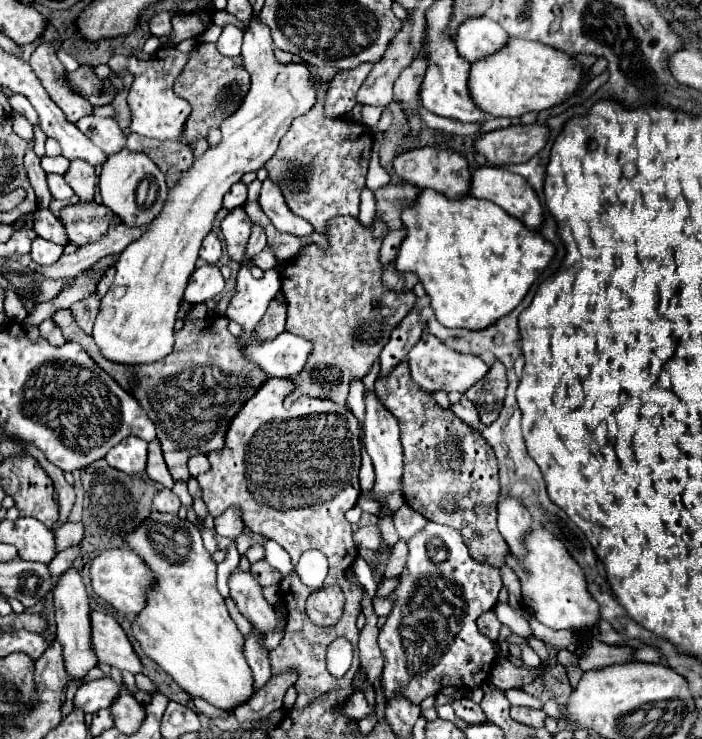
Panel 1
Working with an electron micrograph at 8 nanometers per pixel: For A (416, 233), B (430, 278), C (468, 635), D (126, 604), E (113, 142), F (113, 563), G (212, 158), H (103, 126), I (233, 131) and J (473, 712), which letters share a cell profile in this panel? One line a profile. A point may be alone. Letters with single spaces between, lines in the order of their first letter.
A B
C
D F
E H
G I
J

